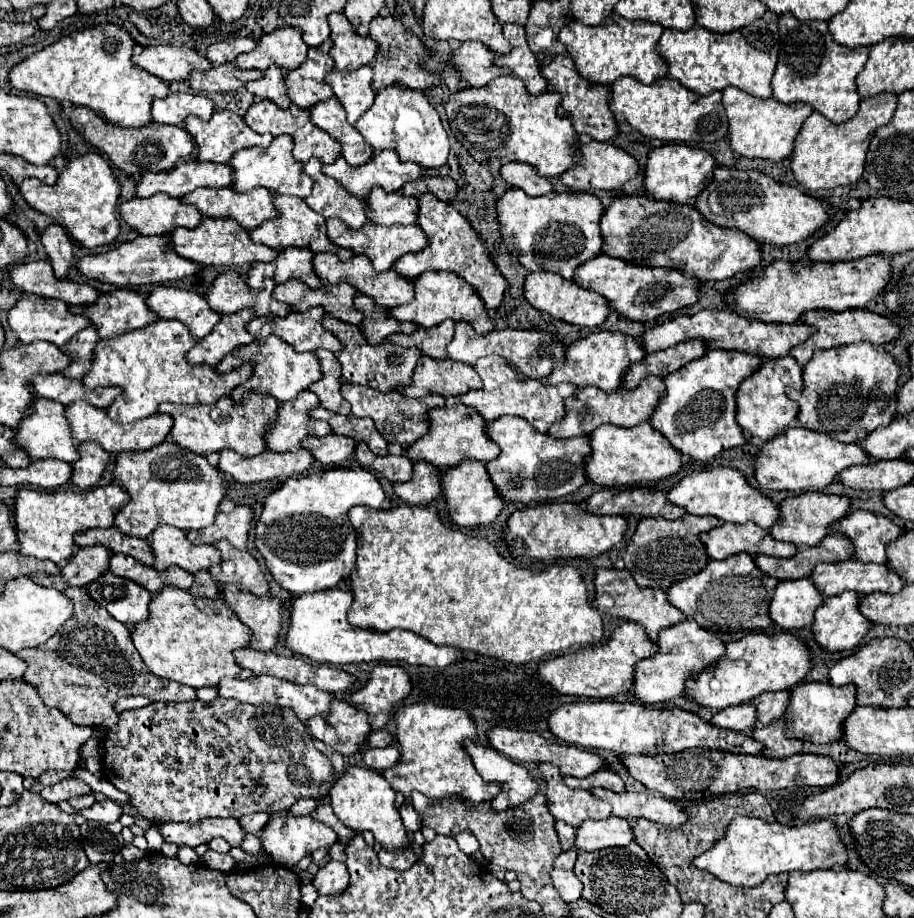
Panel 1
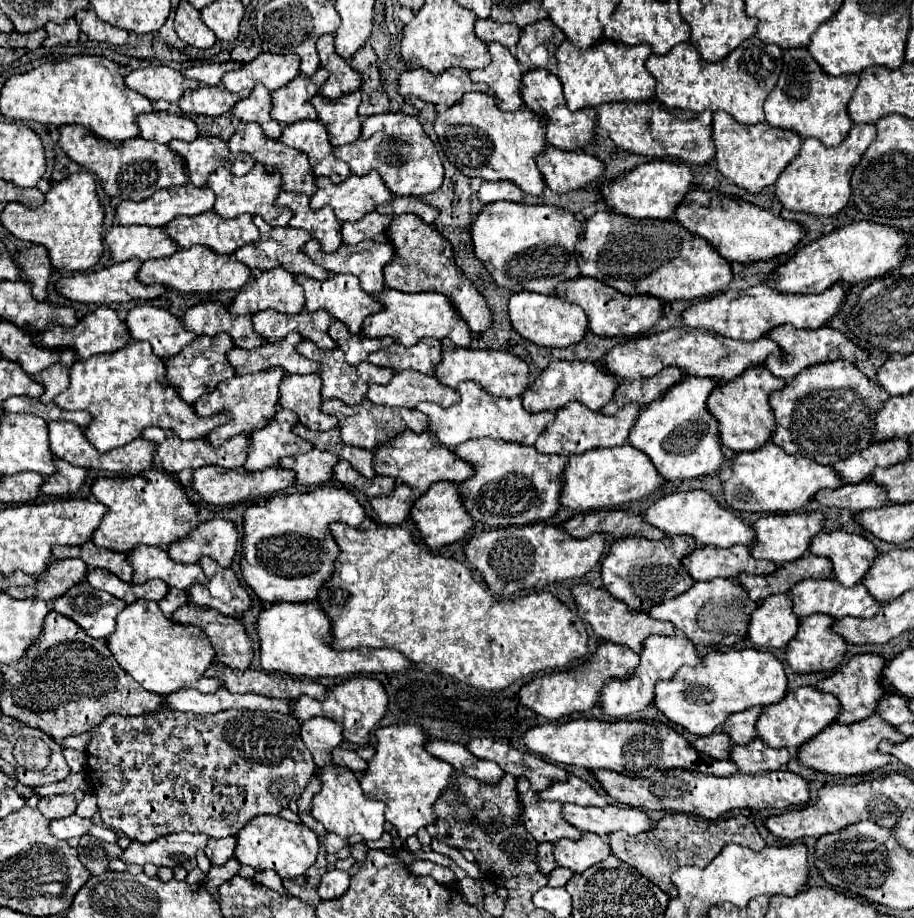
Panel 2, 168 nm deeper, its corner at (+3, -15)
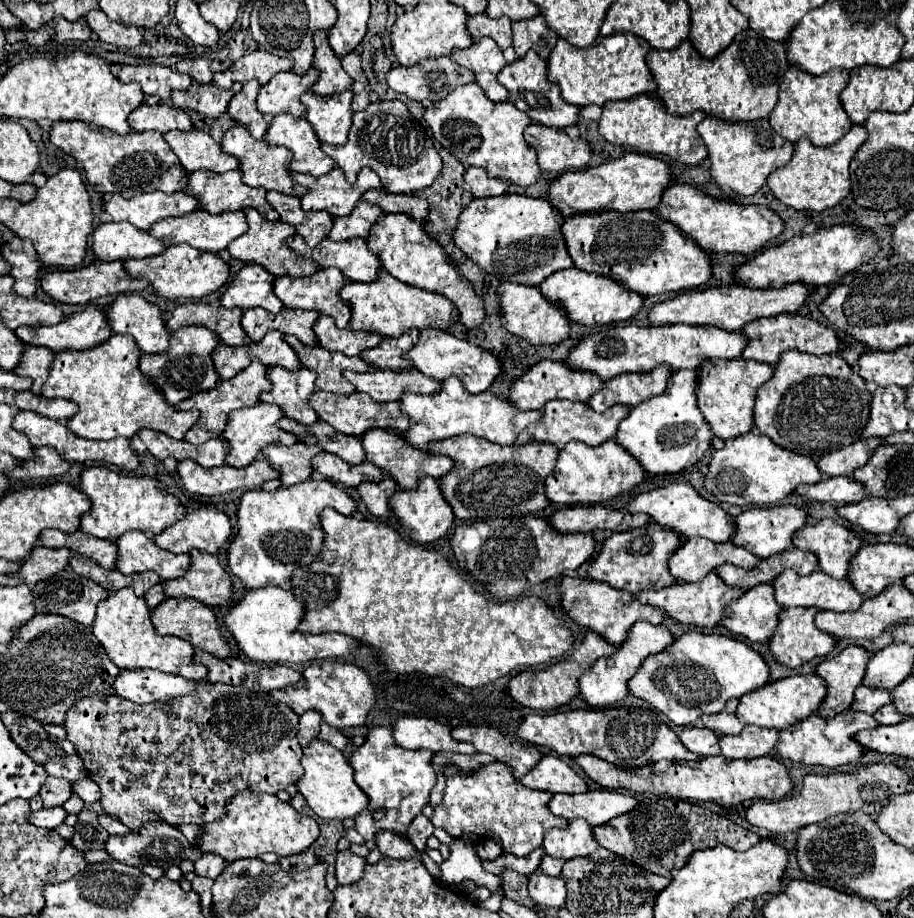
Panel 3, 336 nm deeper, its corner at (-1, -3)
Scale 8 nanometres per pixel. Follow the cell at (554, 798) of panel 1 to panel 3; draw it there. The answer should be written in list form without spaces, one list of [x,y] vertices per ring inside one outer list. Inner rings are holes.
[[[501,762],[483,764],[483,768],[479,768],[477,772],[467,774],[467,776],[463,776],[459,768],[447,766],[445,768],[445,780],[447,780],[445,796],[443,796],[443,802],[435,808],[435,812],[431,816],[431,822],[433,822],[435,828],[443,828],[445,832],[449,832],[455,838],[459,838],[459,836],[471,836],[471,838],[477,838],[477,840],[495,838],[495,840],[499,840],[499,844],[505,852],[515,854],[515,856],[529,856],[535,848],[541,846],[543,834],[547,830],[567,828],[567,824],[569,824],[565,818],[553,816],[551,810],[547,808],[547,802],[553,796],[551,792],[539,792],[539,790],[525,788],[523,784],[519,784],[511,776],[511,770]]]

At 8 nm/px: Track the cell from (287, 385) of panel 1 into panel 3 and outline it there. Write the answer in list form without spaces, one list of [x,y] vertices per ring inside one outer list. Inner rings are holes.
[[[253,360],[243,372],[235,374],[231,380],[225,380],[217,388],[207,390],[207,392],[199,392],[199,394],[191,396],[189,400],[177,404],[177,408],[181,408],[181,410],[189,410],[189,408],[199,410],[199,420],[189,428],[189,432],[185,434],[185,440],[191,444],[205,444],[211,438],[219,438],[219,434],[225,428],[229,412],[239,410],[239,408],[247,408],[247,406],[255,406],[255,402],[259,402],[259,394],[269,388],[271,388],[271,384],[267,380],[267,366],[263,368],[263,364],[259,360]]]

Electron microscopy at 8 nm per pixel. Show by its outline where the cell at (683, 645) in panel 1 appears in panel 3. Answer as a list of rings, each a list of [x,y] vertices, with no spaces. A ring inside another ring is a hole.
[[[639,622],[635,624],[635,628],[631,628],[631,632],[627,634],[627,642],[621,644],[621,648],[613,654],[613,656],[605,656],[599,658],[591,670],[583,672],[579,678],[579,694],[583,696],[583,700],[591,706],[591,708],[609,708],[617,702],[621,702],[629,692],[627,692],[627,682],[629,678],[639,670],[639,664],[657,652],[663,652],[669,644],[673,644],[673,636],[665,626],[653,626],[647,622]]]

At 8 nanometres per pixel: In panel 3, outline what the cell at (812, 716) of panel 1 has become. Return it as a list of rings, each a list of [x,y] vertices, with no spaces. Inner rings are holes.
[[[797,674],[791,678],[781,678],[781,680],[773,680],[763,688],[757,688],[755,692],[745,694],[739,700],[737,706],[737,718],[743,724],[755,724],[755,726],[765,726],[765,728],[787,728],[793,726],[797,720],[805,720],[807,716],[815,714],[819,704],[823,702],[827,694],[827,686],[823,680],[819,680],[819,676],[815,674]]]

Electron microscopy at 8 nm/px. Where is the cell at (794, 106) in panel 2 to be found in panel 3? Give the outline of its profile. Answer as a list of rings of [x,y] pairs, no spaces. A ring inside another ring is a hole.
[[[789,68],[779,86],[779,100],[769,114],[771,128],[789,142],[797,142],[805,136],[815,146],[835,144],[853,126],[839,102],[839,94],[847,86],[847,80],[847,70],[831,70],[823,76],[811,76],[797,68]]]

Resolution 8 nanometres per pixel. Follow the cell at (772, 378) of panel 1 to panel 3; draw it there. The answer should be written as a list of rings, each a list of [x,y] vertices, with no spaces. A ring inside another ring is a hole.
[[[707,360],[697,370],[697,404],[711,426],[711,432],[721,438],[735,438],[753,430],[753,404],[755,390],[761,388],[773,376],[773,368],[765,362],[755,360]]]

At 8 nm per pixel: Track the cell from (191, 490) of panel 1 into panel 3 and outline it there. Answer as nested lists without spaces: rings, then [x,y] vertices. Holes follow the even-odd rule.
[[[91,466],[81,472],[77,488],[91,500],[91,508],[81,516],[79,528],[81,532],[103,540],[117,540],[117,536],[129,530],[159,534],[177,520],[185,518],[185,508],[181,506],[181,502],[175,496],[167,494],[155,478],[125,476],[105,466]]]

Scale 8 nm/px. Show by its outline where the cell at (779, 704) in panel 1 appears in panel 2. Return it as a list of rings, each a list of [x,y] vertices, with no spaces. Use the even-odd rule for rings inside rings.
[[[749,708],[749,710],[733,714],[731,720],[727,720],[723,724],[723,732],[727,732],[735,744],[747,744],[747,742],[755,740],[759,736],[755,724],[757,724],[761,712],[763,712],[763,708]]]

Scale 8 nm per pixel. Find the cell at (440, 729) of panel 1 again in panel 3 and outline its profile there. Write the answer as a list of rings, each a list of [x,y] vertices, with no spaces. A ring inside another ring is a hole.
[[[377,726],[369,732],[363,746],[353,752],[349,764],[353,768],[355,784],[367,794],[369,806],[359,816],[355,816],[355,830],[365,840],[375,840],[377,832],[389,830],[393,834],[407,834],[411,820],[421,814],[423,806],[429,804],[429,792],[435,786],[435,770],[431,766],[431,750],[403,750],[393,744],[393,730],[389,726]],[[385,810],[381,820],[375,820],[373,814]]]

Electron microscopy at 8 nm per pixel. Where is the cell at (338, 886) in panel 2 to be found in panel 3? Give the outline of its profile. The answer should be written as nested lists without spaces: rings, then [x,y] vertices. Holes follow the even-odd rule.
[[[343,850],[337,854],[337,880],[339,884],[353,884],[363,876],[363,868],[365,868],[365,858],[353,854],[351,850]]]

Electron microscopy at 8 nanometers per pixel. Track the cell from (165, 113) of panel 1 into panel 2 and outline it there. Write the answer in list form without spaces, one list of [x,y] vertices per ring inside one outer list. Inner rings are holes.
[[[171,112],[141,114],[137,118],[137,124],[141,130],[141,138],[155,140],[161,144],[169,144],[173,138],[191,142],[199,136],[197,124],[183,114],[171,114]]]

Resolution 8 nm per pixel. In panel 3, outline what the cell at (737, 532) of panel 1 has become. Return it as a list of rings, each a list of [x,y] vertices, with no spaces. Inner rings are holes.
[[[687,538],[681,548],[669,558],[669,572],[675,580],[681,582],[697,582],[703,580],[713,568],[721,564],[735,564],[739,568],[755,568],[759,564],[759,558],[745,548],[739,548],[731,542],[725,544],[713,544],[707,538]]]

